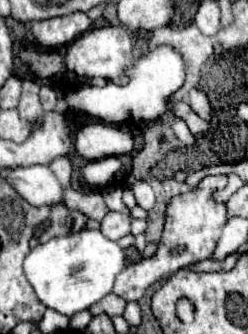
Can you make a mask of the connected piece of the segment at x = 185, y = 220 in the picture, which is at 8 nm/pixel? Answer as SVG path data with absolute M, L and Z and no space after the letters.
M207 176L199 182L197 190L187 192L187 194L179 194L175 198L171 198L169 206L167 206L167 218L165 218L165 230L161 236L161 244L159 250L155 252L155 256L151 258L143 258L141 262L129 264L115 280L115 288L113 292L117 296L121 296L127 302L135 302L143 296L143 292L159 280L165 280L169 274L195 264L199 260L211 258L215 244L221 236L221 230L227 222L227 212L225 212L225 204L217 204L211 200L211 192L225 188L227 186L227 176Z

